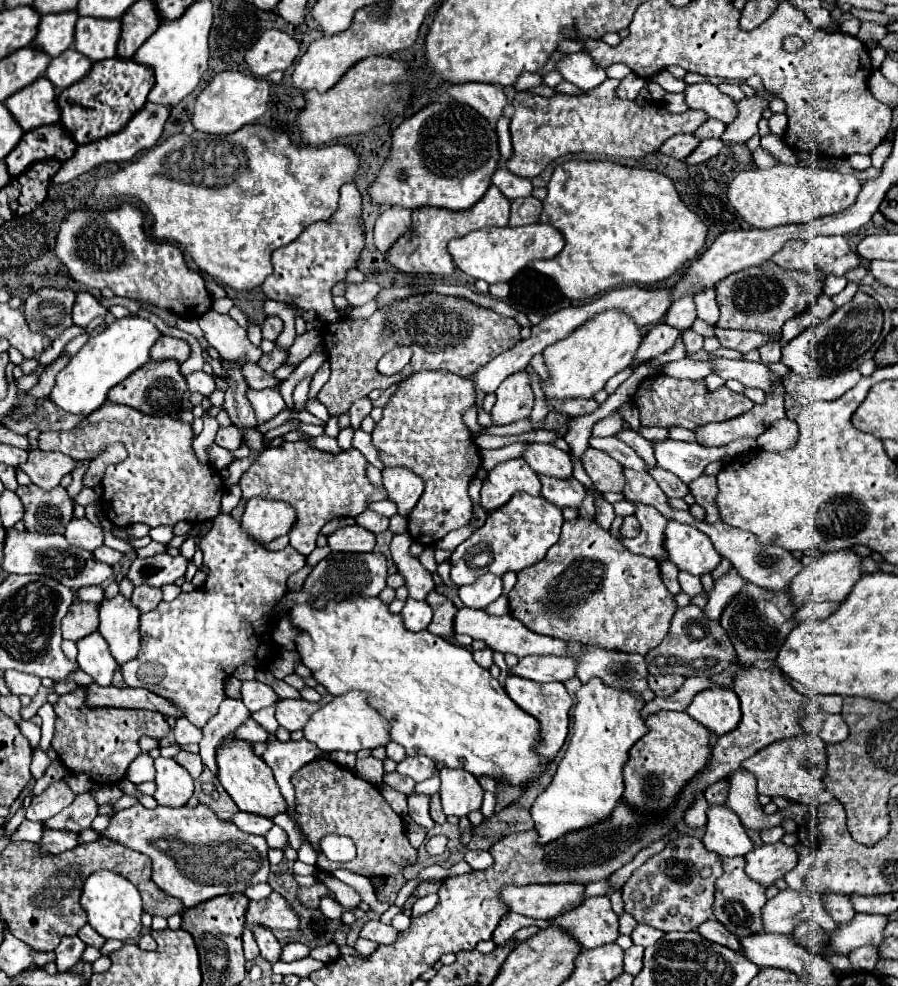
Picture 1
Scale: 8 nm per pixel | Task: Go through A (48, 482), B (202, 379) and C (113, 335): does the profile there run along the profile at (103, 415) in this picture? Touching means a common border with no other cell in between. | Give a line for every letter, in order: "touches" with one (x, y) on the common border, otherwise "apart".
A: touches (58, 452)
B: apart
C: touches (96, 409)

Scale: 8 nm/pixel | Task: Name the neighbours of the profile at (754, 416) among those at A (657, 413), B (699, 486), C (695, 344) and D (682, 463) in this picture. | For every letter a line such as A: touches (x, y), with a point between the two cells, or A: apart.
A: touches (724, 420)
B: apart
C: apart
D: touches (724, 444)

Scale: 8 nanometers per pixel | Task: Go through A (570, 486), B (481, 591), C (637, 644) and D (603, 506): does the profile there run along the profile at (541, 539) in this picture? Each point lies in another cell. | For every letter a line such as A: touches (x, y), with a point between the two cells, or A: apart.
A: touches (550, 501)
B: touches (480, 576)
C: touches (546, 551)
D: apart

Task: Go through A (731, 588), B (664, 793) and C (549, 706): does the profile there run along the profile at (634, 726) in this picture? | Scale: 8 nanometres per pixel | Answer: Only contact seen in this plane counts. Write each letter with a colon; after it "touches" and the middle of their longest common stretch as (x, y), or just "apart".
A: apart
B: touches (629, 754)
C: touches (572, 705)

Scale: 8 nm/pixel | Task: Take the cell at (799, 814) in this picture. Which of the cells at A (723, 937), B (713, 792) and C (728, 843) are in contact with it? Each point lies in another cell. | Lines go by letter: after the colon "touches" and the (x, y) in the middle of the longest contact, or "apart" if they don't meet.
A: apart
B: touches (727, 792)
C: touches (736, 814)

